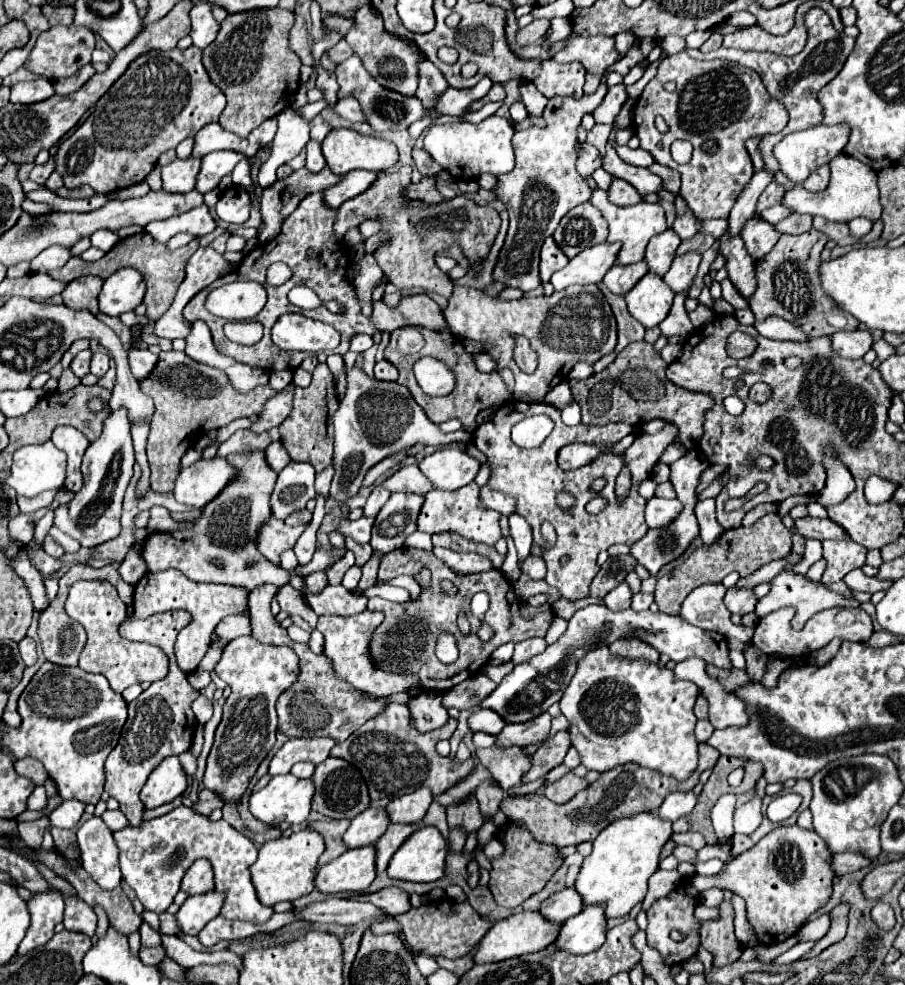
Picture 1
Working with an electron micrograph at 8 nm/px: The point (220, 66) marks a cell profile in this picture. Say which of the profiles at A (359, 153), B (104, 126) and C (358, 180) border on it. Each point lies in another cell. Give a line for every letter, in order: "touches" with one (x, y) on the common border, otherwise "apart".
A: apart
B: touches (215, 85)
C: apart

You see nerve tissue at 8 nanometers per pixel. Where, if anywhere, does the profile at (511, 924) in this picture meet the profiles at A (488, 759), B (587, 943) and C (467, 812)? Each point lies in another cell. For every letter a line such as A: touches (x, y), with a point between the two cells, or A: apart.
A: apart
B: touches (559, 933)
C: apart

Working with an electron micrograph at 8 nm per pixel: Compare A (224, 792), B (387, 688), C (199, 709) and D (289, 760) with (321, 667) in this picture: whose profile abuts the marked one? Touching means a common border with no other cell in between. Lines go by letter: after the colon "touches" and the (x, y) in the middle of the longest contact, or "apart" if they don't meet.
A: touches (289, 688)
B: touches (340, 677)
C: apart
D: touches (314, 737)

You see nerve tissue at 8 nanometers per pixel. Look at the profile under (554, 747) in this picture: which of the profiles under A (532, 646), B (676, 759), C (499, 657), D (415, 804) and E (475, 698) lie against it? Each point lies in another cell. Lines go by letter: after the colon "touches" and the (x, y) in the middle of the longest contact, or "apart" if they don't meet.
A: apart
B: touches (569, 737)
C: apart
D: apart
E: apart

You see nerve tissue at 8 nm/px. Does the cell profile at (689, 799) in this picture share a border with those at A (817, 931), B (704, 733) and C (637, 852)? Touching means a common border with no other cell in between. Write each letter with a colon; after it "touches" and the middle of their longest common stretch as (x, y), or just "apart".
A: apart
B: apart
C: touches (664, 818)

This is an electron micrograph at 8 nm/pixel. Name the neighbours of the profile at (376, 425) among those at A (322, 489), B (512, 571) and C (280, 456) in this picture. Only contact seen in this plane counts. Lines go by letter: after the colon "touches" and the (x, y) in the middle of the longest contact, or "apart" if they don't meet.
A: touches (332, 478)
B: apart
C: apart

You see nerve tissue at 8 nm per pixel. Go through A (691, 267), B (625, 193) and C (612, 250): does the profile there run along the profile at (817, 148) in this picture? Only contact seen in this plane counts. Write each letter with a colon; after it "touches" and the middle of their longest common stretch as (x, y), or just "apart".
A: apart
B: apart
C: apart

